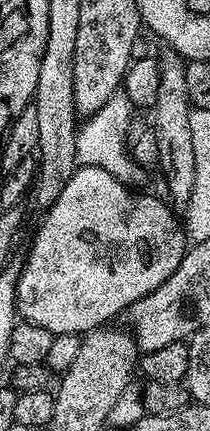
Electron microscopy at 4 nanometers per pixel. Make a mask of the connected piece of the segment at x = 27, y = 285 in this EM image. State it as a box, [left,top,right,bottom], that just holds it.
[16,166,188,336]

